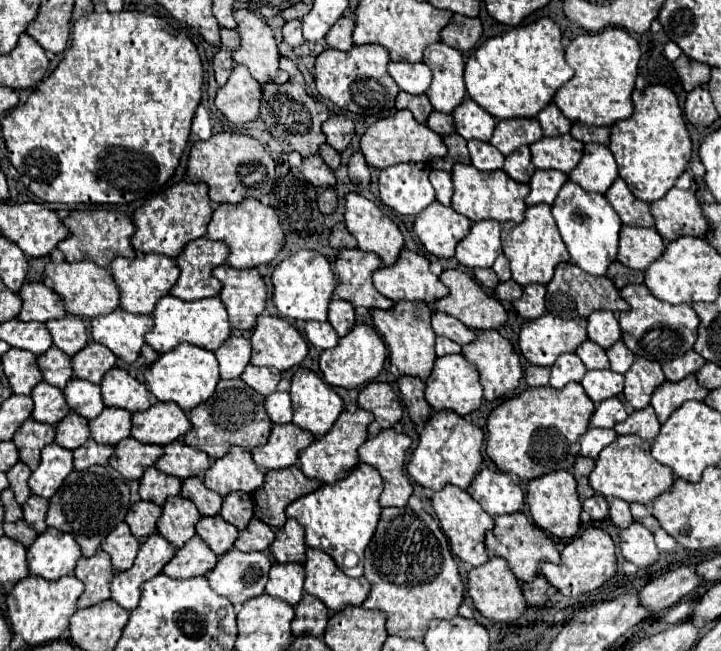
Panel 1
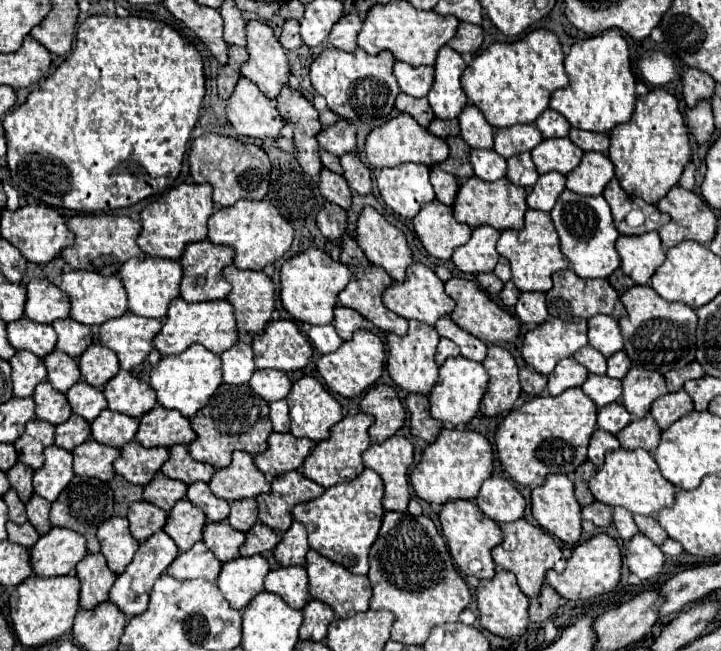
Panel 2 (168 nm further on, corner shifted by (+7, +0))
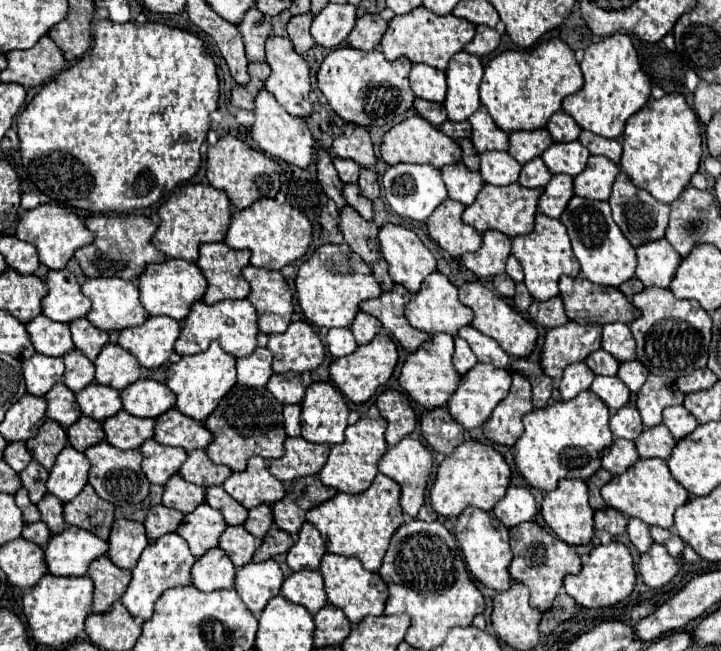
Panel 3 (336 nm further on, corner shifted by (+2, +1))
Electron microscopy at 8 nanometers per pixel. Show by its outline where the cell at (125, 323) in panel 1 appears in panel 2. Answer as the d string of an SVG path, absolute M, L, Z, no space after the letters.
M124 314L120 318L108 320L98 328L100 344L118 354L120 366L132 370L142 364L146 356L154 350L154 336L160 332L162 322L152 318L142 318L136 314Z

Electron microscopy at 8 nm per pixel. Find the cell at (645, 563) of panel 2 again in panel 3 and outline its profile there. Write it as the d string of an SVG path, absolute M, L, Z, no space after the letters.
M653 543L639 559L639 573L643 581L653 589L669 583L677 571L677 561L665 551L665 547L661 547L661 543Z

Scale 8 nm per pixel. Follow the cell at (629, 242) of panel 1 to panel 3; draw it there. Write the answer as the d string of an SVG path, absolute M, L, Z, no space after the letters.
M667 239L649 241L645 245L639 245L637 249L637 269L635 277L641 279L645 287L669 287L677 265L681 263L681 257Z

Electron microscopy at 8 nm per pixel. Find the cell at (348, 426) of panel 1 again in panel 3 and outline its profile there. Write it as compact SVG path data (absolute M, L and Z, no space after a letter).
M361 417L357 423L349 425L345 431L345 441L331 447L329 457L317 475L321 479L321 483L325 483L327 487L333 487L337 491L343 491L343 493L359 493L361 489L365 491L377 475L377 459L387 449L387 443L383 437L385 427L387 427L387 423L383 417L377 417L377 419Z

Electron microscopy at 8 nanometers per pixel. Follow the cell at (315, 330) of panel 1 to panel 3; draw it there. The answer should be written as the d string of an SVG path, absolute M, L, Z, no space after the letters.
M341 327L341 329L329 329L327 347L333 357L345 357L345 355L351 355L353 349L357 349L357 343L353 339L351 329Z

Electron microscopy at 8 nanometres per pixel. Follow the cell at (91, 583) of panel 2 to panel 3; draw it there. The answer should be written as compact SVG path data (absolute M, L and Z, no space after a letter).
M103 555L89 565L87 577L91 577L91 581L95 585L93 613L105 613L125 593L127 583L131 579L131 571L115 567L109 561L109 557Z

